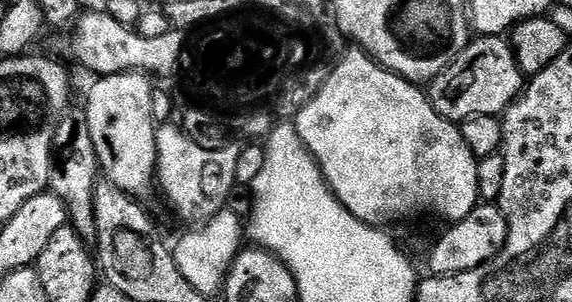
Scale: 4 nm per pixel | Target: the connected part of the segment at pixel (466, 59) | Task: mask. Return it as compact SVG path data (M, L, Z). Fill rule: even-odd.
M477 36L470 40L455 57L428 83L429 102L448 122L458 124L475 116L496 118L520 96L527 81L521 73L512 47L499 36Z

